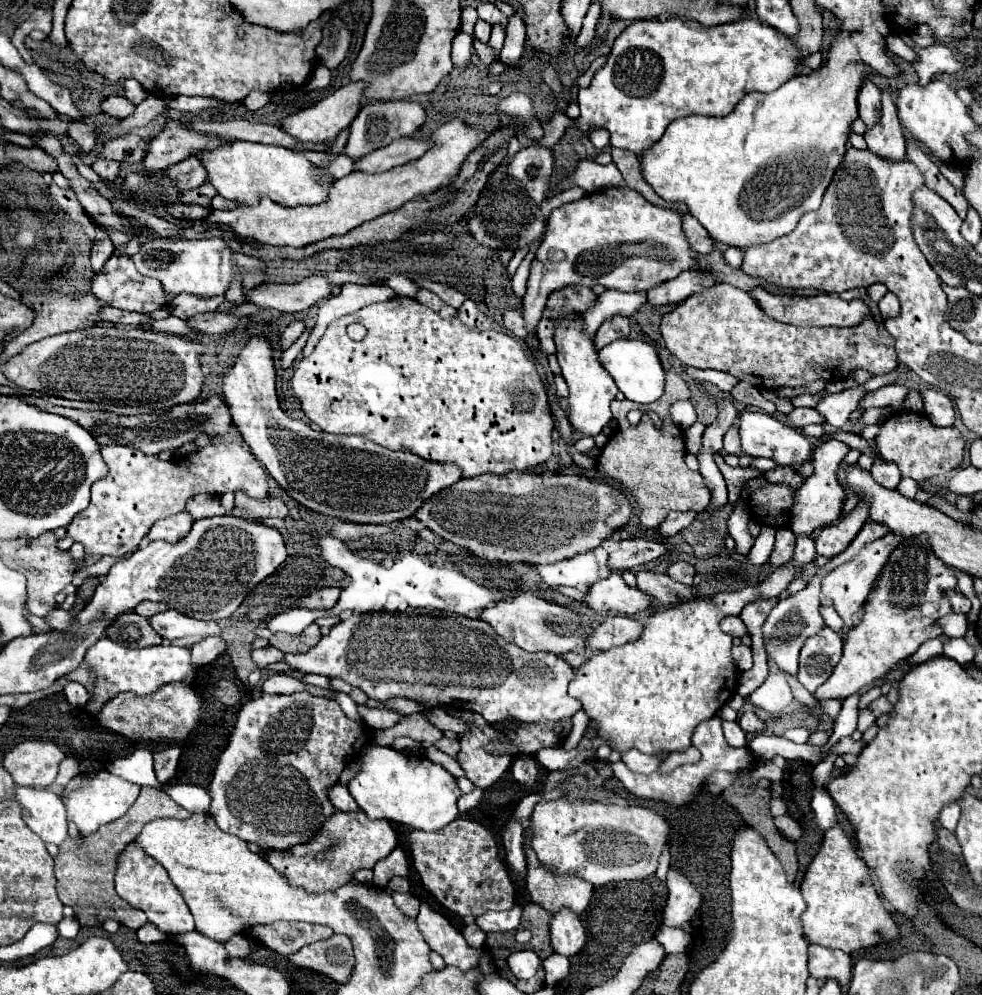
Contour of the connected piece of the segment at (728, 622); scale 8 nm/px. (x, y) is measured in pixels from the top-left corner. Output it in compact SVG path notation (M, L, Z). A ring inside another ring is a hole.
M725 616L721 620L721 630L731 636L739 636L739 638L743 638L747 634L747 626L743 624L743 620L739 616Z

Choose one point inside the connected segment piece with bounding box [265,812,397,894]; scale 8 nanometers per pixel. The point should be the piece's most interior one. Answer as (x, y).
(348, 842)

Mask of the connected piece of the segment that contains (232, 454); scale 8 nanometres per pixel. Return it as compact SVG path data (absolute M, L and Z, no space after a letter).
M237 442L209 444L186 458L157 460L149 468L145 466L145 454L137 448L112 444L101 452L109 466L109 474L91 486L91 504L67 526L67 536L73 542L81 542L85 554L91 556L121 558L127 552L137 550L151 524L181 512L185 502L198 494L221 496L223 492L237 490L243 490L253 498L265 498L271 494L269 474L263 464L259 464L247 446Z

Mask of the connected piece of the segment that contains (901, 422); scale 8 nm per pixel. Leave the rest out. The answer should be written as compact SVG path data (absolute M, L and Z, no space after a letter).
M897 412L889 420L885 420L881 424L879 436L875 438L875 444L883 460L893 460L899 466L901 476L913 478L915 482L929 480L933 476L959 468L965 448L965 440L957 428L933 426L925 414L917 412Z

